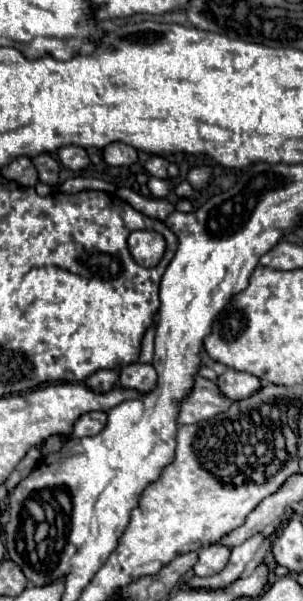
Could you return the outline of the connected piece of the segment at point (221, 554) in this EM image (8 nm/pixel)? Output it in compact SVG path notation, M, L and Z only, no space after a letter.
M211 544L207 548L199 550L199 562L193 566L193 572L197 576L213 576L221 572L229 560L231 550L219 544Z

